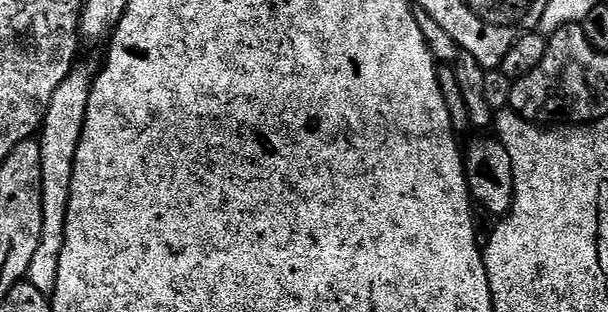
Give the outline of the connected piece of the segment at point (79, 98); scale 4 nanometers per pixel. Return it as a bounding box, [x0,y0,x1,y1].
[29,67,93,295]

